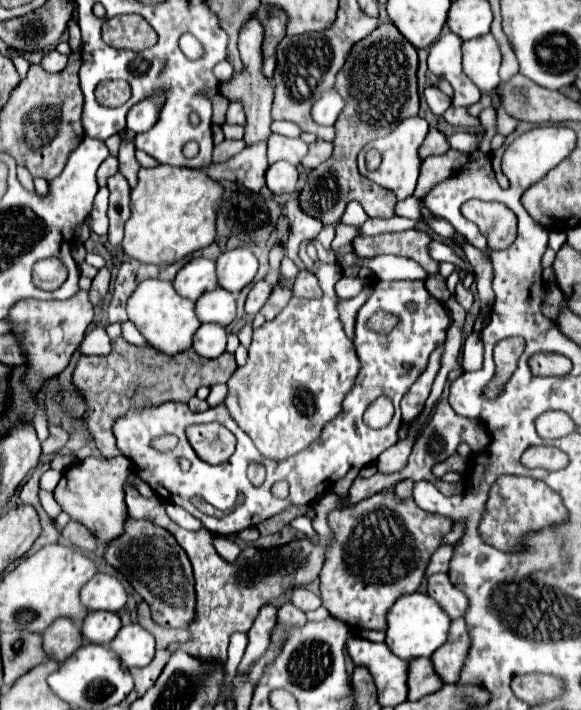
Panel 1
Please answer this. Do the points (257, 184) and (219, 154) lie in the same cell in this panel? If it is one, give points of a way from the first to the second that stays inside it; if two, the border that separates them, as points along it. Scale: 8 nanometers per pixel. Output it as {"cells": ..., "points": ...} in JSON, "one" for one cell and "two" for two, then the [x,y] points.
{"cells":"two","points":[[213,163],[222,164],[223,162],[228,162],[229,160],[234,159],[234,157],[238,156],[248,145]]}

